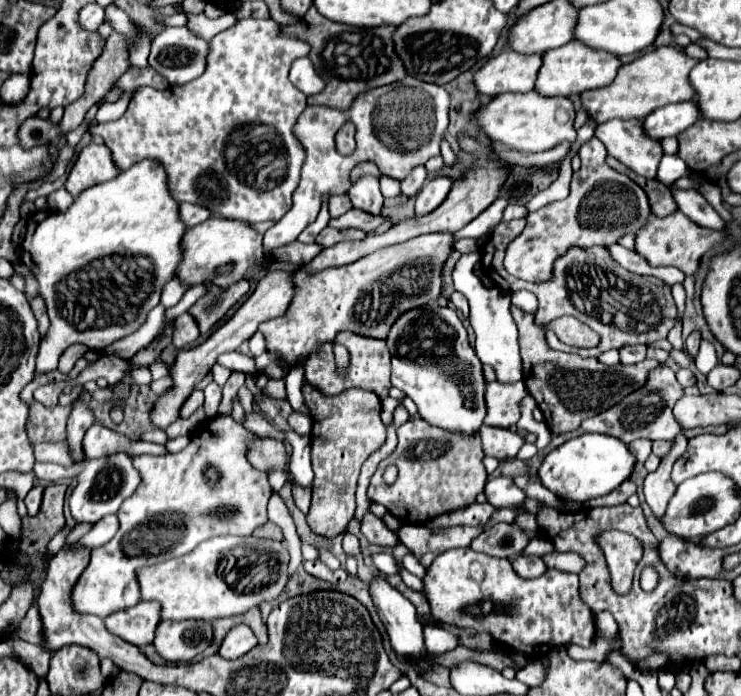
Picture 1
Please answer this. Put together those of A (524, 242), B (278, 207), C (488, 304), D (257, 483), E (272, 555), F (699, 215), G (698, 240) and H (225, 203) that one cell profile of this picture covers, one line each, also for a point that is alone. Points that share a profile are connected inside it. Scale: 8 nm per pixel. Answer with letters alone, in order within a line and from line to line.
A
B H
C
D
E
F
G

